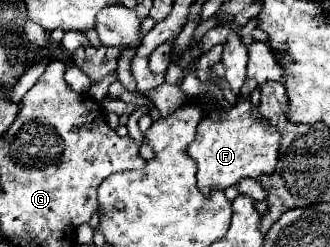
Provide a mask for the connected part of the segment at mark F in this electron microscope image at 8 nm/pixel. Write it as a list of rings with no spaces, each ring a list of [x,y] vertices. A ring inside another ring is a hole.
[[[239,97],[235,107],[229,109],[229,111],[211,113],[211,117],[205,117],[201,121],[201,125],[197,127],[197,137],[187,149],[191,159],[197,163],[197,187],[203,193],[209,193],[213,187],[227,189],[231,185],[237,185],[243,177],[259,179],[259,177],[263,177],[267,173],[275,173],[279,139],[281,139],[279,131],[269,121],[263,121],[263,117],[259,117],[257,107],[251,103],[251,97]]]

